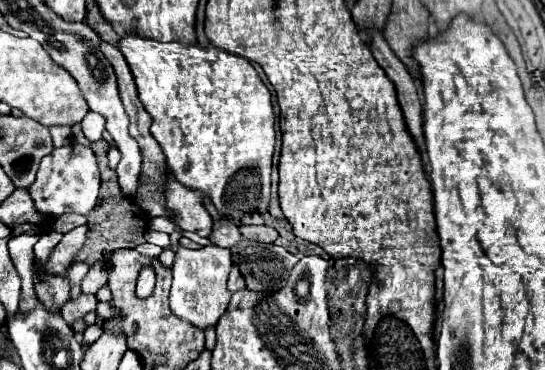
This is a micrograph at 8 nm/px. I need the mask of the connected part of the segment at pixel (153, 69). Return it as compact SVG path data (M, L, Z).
M126 32L118 42L124 54L146 112L152 116L152 136L160 144L166 164L174 178L186 188L208 194L218 212L240 222L246 214L264 214L270 202L270 168L276 144L272 94L260 80L254 66L236 54L214 46L198 46L184 42L158 42Z

